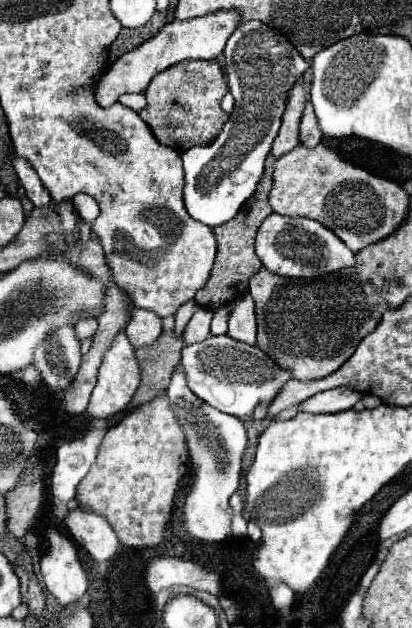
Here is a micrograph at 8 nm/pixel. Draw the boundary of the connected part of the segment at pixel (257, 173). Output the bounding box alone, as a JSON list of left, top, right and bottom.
[181,21,309,227]

